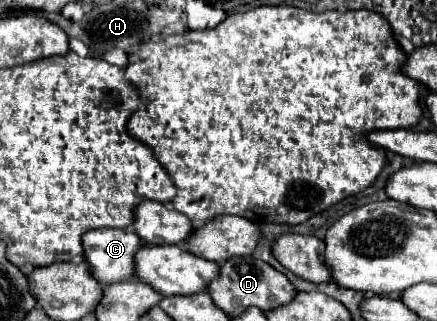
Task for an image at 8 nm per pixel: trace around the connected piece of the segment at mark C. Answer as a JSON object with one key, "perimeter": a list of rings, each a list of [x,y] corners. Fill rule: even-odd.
{"perimeter":[[[94,229],[84,237],[84,257],[92,265],[98,281],[104,285],[134,279],[136,253],[142,249],[142,239],[132,229]]]}

